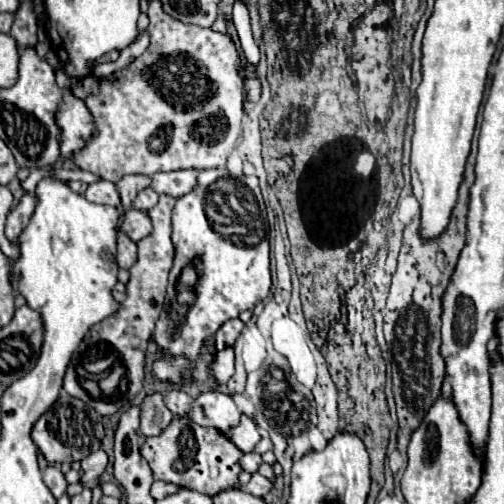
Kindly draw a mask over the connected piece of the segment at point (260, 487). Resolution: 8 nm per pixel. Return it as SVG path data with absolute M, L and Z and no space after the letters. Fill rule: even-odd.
M255 472L253 476L251 476L251 482L243 488L245 492L249 492L249 494L253 494L253 496L265 496L269 490L271 490L271 482L265 478L265 476L261 476L259 472Z

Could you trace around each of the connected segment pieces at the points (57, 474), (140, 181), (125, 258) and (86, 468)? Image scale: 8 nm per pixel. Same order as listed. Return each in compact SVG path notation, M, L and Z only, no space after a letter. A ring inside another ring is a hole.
M47 466L47 468L43 470L43 480L45 480L45 484L49 486L49 490L51 490L51 494L53 494L55 498L61 498L61 496L65 494L65 490L67 490L67 480L65 480L65 476L63 476L63 472L61 472L59 468Z
M127 174L117 182L117 190L123 202L123 212L131 208L131 202L135 200L137 192L147 186L151 186L151 176L145 176L145 174Z
M123 232L117 234L117 264L119 268L131 268L137 260L137 246Z
M103 448L91 452L85 460L81 460L81 484L97 480L107 468L107 454Z

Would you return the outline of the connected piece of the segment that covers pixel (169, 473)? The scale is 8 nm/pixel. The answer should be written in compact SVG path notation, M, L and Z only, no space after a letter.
M187 416L175 418L163 434L147 438L141 446L141 454L149 462L155 480L197 490L207 496L215 496L221 490L237 486L237 474L241 472L239 458L243 456L243 452L223 432L217 432L217 428L199 426Z

